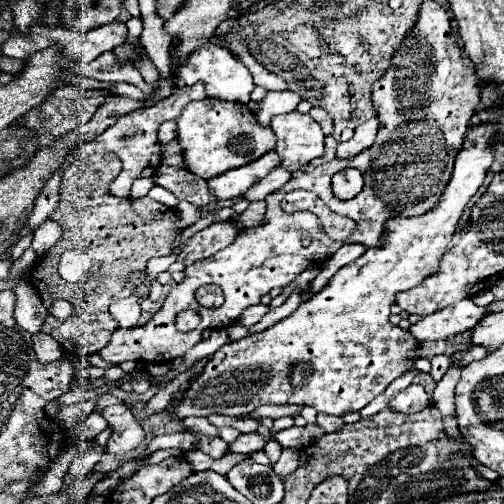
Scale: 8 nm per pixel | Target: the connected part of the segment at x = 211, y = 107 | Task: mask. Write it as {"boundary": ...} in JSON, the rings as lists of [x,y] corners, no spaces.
{"boundary":[[[203,98],[189,102],[183,112],[175,118],[177,122],[177,140],[183,148],[181,158],[189,172],[199,178],[213,178],[227,170],[245,166],[265,152],[275,148],[275,134],[271,128],[263,128],[255,114],[239,102],[225,102],[217,98]]]}

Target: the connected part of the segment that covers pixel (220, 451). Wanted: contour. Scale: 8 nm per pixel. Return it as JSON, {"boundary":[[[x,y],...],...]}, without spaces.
{"boundary":[[[195,434],[199,440],[199,450],[203,450],[207,456],[211,458],[221,458],[225,456],[229,444],[217,436],[203,436],[203,434]]]}

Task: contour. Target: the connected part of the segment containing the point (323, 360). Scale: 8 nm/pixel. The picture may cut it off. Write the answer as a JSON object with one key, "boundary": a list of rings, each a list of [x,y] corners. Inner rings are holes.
{"boundary":[[[475,126],[471,132],[467,132],[467,142],[463,142],[461,152],[457,154],[453,176],[443,192],[439,206],[417,218],[389,220],[385,224],[385,234],[379,246],[367,248],[361,258],[343,266],[321,292],[317,292],[309,302],[303,302],[293,314],[265,332],[223,344],[209,358],[205,370],[195,380],[191,380],[189,388],[183,392],[183,398],[171,406],[171,418],[183,420],[187,416],[209,416],[213,410],[223,416],[245,416],[263,404],[309,404],[315,406],[317,412],[343,416],[349,412],[359,412],[395,378],[415,370],[415,360],[409,358],[409,352],[417,352],[419,342],[411,336],[409,330],[401,330],[389,322],[389,308],[395,302],[397,292],[409,290],[433,274],[439,266],[441,254],[449,250],[449,240],[457,230],[463,208],[479,190],[489,166],[493,164],[493,154],[487,150],[493,134],[493,126]]]}

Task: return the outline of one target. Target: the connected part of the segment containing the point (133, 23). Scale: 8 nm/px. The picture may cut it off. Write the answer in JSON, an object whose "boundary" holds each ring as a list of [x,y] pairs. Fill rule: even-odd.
{"boundary":[[[129,18],[127,28],[129,28],[129,38],[127,38],[127,42],[137,46],[137,44],[139,44],[139,34],[141,34],[141,30],[143,30],[143,22],[141,22],[141,18]]]}

